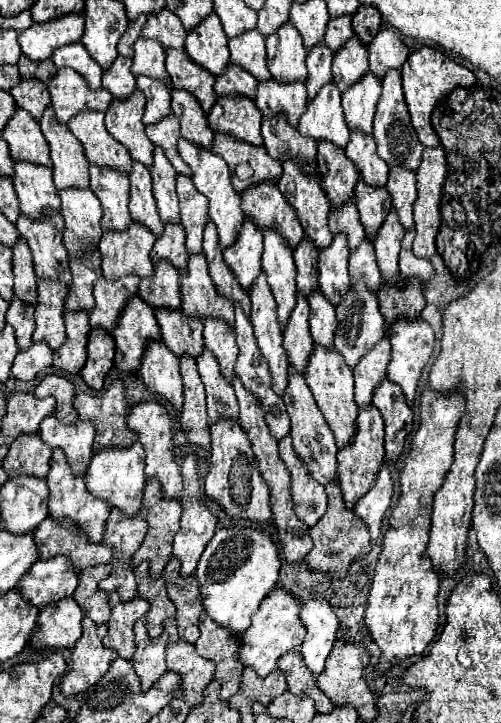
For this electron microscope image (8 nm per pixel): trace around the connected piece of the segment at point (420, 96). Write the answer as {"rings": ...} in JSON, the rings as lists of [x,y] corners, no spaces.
{"rings":[[[424,46],[424,48],[416,50],[414,54],[410,54],[408,62],[402,66],[402,86],[404,86],[406,104],[408,104],[412,126],[416,128],[418,140],[424,146],[436,148],[438,146],[438,136],[436,136],[436,132],[434,132],[434,128],[430,124],[430,116],[432,116],[434,108],[438,104],[442,104],[452,90],[476,86],[476,76],[468,68],[462,68],[460,64],[452,62],[452,58],[444,56],[444,52]]]}

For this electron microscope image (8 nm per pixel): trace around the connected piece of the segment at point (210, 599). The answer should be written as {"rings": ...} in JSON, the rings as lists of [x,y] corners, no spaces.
{"rings":[[[250,526],[218,528],[214,538],[202,552],[194,572],[194,576],[198,578],[206,614],[212,620],[216,620],[218,626],[228,628],[232,634],[246,632],[256,608],[274,588],[278,580],[278,570],[280,570],[278,548],[268,538],[268,534]]]}

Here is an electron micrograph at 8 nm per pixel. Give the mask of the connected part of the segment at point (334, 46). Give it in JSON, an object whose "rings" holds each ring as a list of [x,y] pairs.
{"rings":[[[340,16],[340,18],[328,22],[326,36],[324,36],[324,44],[326,44],[332,52],[338,52],[338,48],[342,48],[344,42],[350,40],[352,36],[354,36],[354,30],[352,30],[352,18]]]}

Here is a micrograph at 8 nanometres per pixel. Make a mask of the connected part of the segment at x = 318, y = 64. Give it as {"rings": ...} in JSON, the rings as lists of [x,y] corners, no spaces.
{"rings":[[[324,44],[312,48],[306,58],[306,66],[308,66],[308,80],[306,80],[308,100],[312,100],[316,96],[316,92],[332,80],[332,70],[330,70],[332,52]]]}

